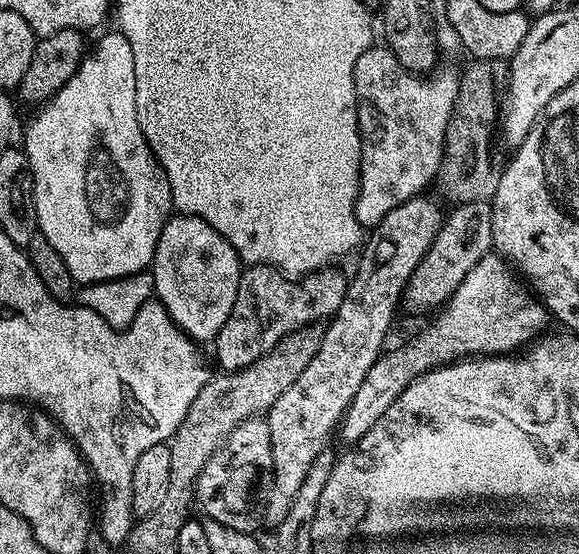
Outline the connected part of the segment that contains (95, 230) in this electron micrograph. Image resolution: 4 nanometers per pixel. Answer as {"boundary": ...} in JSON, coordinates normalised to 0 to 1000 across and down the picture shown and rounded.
{"boundary":[[[195,58],[187,61],[181,69],[173,69],[166,76],[166,85],[147,103],[138,114],[138,119],[121,137],[119,144],[104,164],[100,164],[90,177],[85,177],[81,184],[74,186],[64,197],[62,208],[55,213],[55,222],[48,227],[48,236],[41,242],[41,258],[38,258],[38,269],[41,280],[48,285],[48,303],[55,310],[55,352],[59,354],[59,368],[62,370],[62,404],[67,421],[76,424],[76,431],[86,440],[93,440],[93,455],[100,455],[100,462],[107,462],[107,469],[114,469],[114,484],[121,484],[121,498],[126,511],[150,513],[155,509],[181,509],[183,505],[197,505],[199,502],[209,502],[211,498],[225,498],[226,495],[250,493],[263,478],[263,464],[266,462],[266,448],[273,440],[273,426],[280,426],[280,412],[288,404],[294,388],[299,384],[301,374],[297,370],[297,356],[294,354],[294,325],[287,325],[287,310],[273,296],[273,289],[264,282],[259,260],[252,260],[252,245],[245,245],[245,231],[238,224],[238,195],[231,188],[231,94],[225,94],[225,72],[218,72],[212,61],[206,58]]]}

